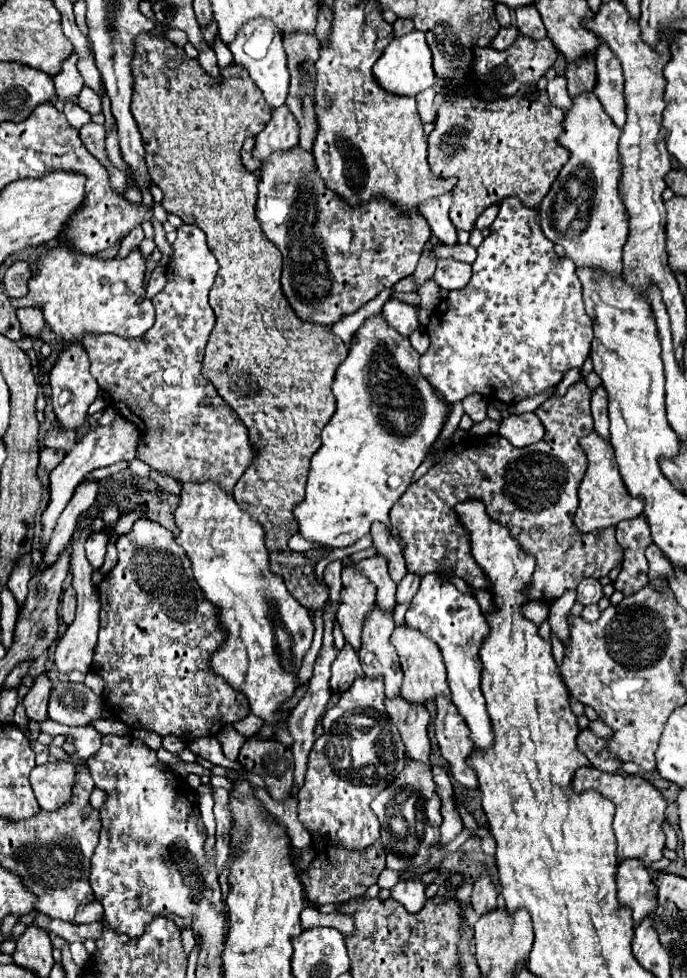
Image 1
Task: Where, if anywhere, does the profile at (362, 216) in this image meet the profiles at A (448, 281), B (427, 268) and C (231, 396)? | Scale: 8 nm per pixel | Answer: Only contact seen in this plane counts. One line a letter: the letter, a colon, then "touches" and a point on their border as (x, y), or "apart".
A: apart
B: touches (421, 253)
C: touches (282, 261)

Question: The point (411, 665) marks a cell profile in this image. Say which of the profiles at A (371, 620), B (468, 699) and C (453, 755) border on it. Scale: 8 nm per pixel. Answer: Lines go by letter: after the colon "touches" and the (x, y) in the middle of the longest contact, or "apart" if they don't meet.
A: touches (398, 658)
B: touches (439, 650)
C: touches (442, 694)

